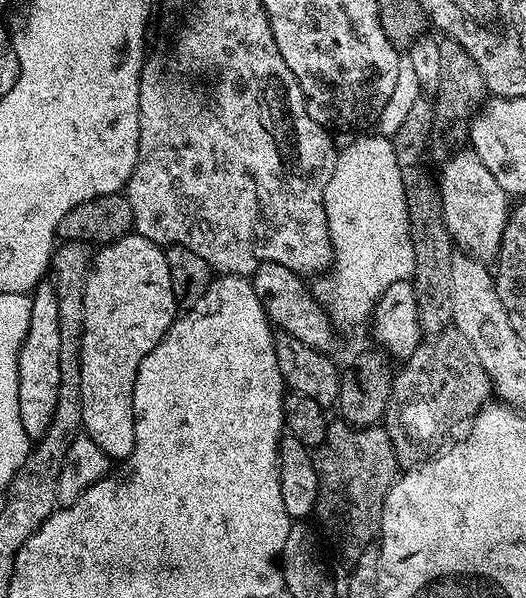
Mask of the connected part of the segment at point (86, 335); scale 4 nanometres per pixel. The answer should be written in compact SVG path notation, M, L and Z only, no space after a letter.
M130 234L106 243L106 248L92 257L86 278L81 331L81 399L83 428L110 457L124 457L133 448L133 387L139 366L147 354L165 336L179 312L173 297L172 274L168 268L166 249L147 238Z

